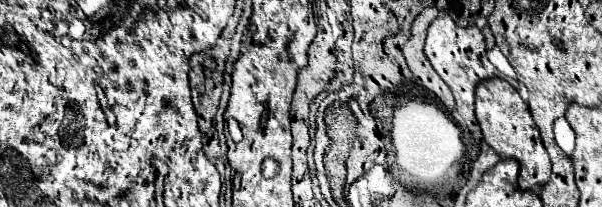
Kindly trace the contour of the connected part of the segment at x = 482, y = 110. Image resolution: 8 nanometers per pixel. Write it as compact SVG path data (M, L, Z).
M487 79L477 85L475 91L475 117L479 121L483 139L503 157L517 159L521 165L519 171L519 187L521 189L537 189L549 181L551 161L543 147L539 129L531 119L531 111L527 103L521 99L517 89L513 89L505 79Z

